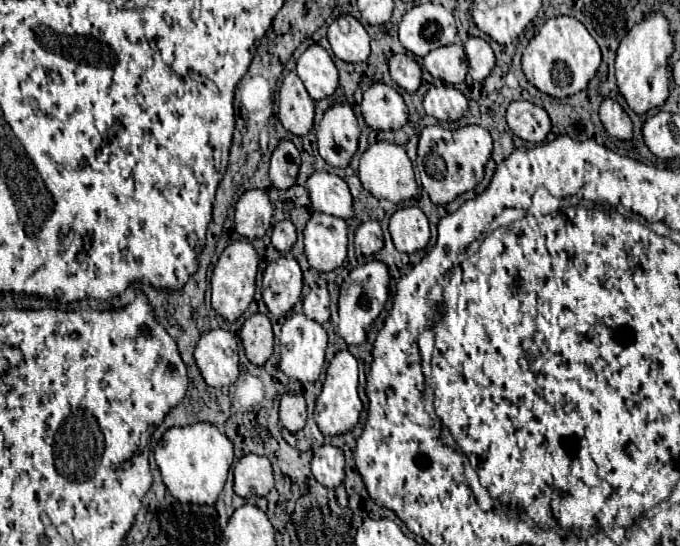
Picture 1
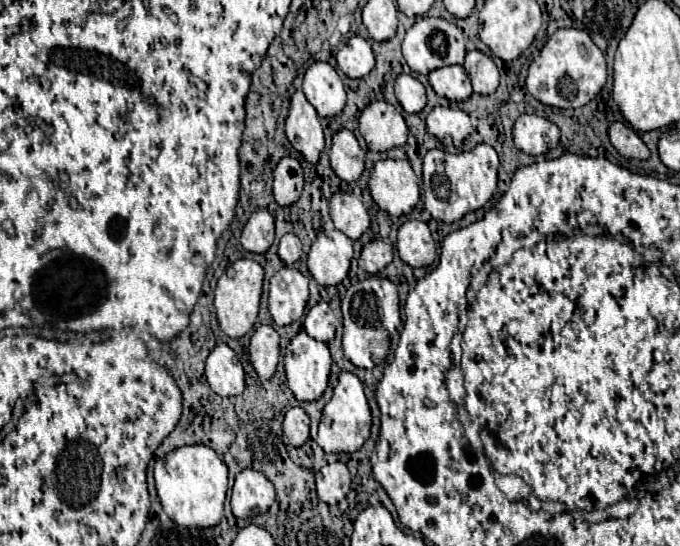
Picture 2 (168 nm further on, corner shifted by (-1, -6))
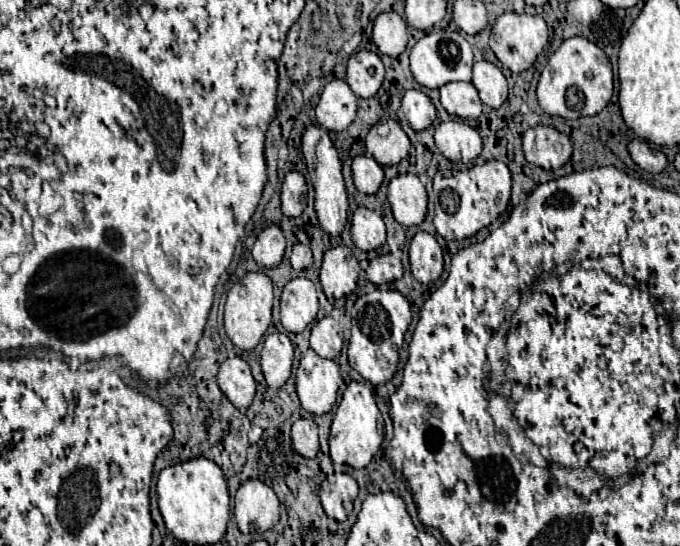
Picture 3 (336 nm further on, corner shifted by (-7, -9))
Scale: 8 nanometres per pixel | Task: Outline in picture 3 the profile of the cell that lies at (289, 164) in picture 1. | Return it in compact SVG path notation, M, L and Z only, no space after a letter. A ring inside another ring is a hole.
M290 171L282 183L282 213L286 217L298 217L306 209L308 188L304 177L298 171Z

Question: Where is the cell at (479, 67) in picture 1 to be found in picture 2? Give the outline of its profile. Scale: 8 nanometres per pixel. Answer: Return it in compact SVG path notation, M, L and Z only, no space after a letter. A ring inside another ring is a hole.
M470 50L462 66L472 80L474 92L492 94L498 88L498 68L488 54L480 50Z

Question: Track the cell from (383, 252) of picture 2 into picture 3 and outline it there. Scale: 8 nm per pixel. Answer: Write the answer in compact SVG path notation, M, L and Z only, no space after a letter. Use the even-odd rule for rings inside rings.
M380 255L376 259L370 261L368 269L366 269L366 277L368 281L372 281L374 285L386 285L386 283L392 283L396 279L400 279L404 273L402 269L402 263L398 257L394 255Z

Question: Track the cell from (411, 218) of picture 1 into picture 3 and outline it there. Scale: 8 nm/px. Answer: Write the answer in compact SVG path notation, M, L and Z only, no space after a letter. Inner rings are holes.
M416 233L410 245L410 269L416 281L430 285L440 279L444 271L444 255L436 237L430 233Z

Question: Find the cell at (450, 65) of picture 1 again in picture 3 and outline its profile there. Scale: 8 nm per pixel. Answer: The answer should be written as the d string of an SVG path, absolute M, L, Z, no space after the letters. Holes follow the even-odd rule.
M448 83L440 89L442 107L460 119L478 119L482 115L482 103L472 83Z

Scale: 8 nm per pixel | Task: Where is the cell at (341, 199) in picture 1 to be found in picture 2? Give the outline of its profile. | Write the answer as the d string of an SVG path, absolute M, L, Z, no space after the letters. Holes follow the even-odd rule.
M336 192L330 198L330 218L334 226L348 238L358 240L370 226L370 216L358 196Z

